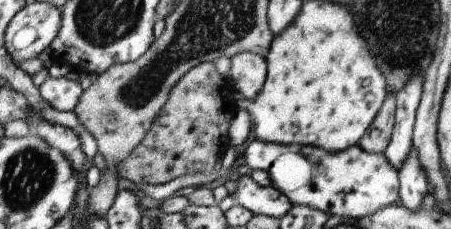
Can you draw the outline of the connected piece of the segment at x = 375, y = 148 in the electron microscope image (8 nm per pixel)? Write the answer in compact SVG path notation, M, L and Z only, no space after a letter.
M391 93L383 109L378 113L370 130L360 141L361 149L372 154L383 155L389 149L396 126L397 97Z

